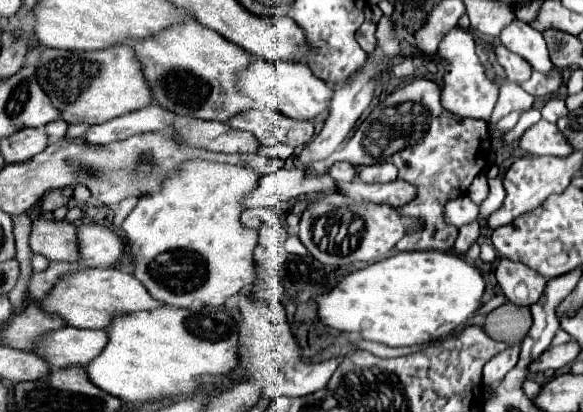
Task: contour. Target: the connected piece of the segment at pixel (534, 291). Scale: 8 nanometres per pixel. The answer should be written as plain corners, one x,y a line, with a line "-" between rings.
507,258
499,260
495,274
507,300
517,306
533,306
539,302
543,286
547,284
547,280
541,274
535,274
529,266
521,266
519,262
511,262

